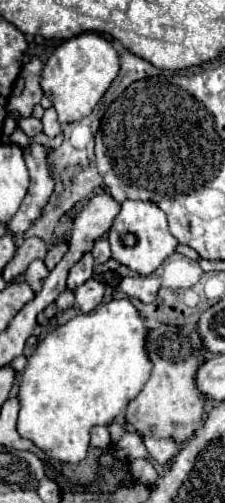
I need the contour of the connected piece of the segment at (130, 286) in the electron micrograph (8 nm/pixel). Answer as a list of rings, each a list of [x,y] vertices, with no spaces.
[[[148,275],[148,277],[124,277],[120,281],[120,289],[128,297],[136,297],[142,303],[152,303],[158,295],[162,281],[158,275]]]

